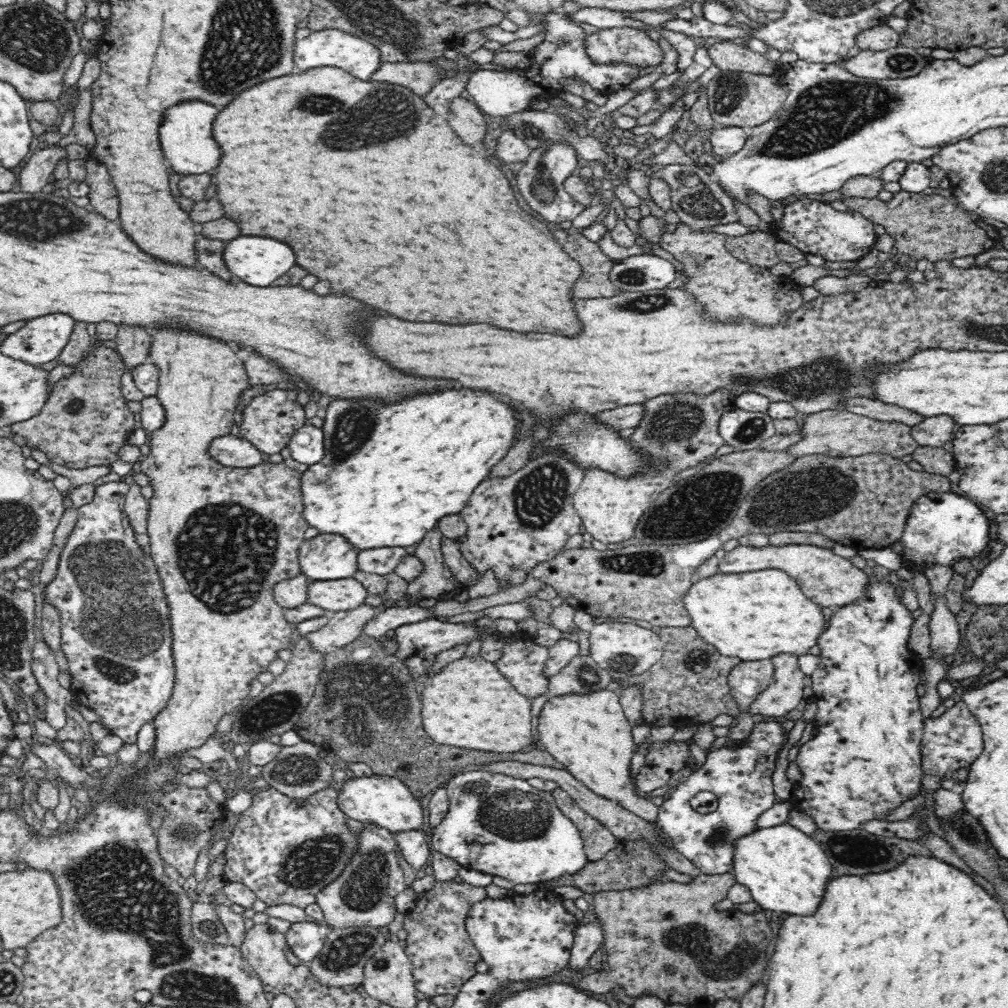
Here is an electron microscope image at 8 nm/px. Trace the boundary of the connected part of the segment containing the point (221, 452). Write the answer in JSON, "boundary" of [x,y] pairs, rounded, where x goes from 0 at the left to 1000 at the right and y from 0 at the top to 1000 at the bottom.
{"boundary":[[[229,432],[208,438],[206,451],[220,462],[228,464],[248,464],[261,458],[260,449],[252,441]]]}

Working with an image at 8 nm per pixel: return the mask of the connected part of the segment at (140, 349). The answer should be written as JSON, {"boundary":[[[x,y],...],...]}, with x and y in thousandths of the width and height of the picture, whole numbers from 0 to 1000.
{"boundary":[[[117,323],[115,345],[121,352],[125,364],[131,365],[149,358],[150,331],[135,323]]]}

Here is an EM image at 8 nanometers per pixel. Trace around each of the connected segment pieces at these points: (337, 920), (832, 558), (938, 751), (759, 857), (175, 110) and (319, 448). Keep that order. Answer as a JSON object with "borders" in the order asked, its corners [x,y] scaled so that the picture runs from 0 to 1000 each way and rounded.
{"borders":[[[[360,816],[359,822],[351,825],[351,828],[356,833],[352,848],[343,857],[342,863],[328,877],[313,887],[313,896],[319,903],[322,917],[329,918],[333,922],[384,919],[391,913],[391,907],[394,905],[392,889],[397,884],[403,883],[401,866],[393,849],[394,844],[397,844],[395,834],[393,834],[391,826],[370,816]]],[[[780,540],[760,542],[738,542],[722,546],[718,554],[713,556],[713,567],[730,568],[750,567],[760,564],[778,565],[796,581],[796,587],[814,602],[837,601],[857,591],[857,583],[861,581],[861,570],[858,565],[847,563],[840,554],[829,551],[825,545],[800,540]]],[[[956,695],[939,702],[931,711],[916,712],[916,730],[913,740],[913,761],[916,770],[930,770],[935,774],[941,764],[960,762],[976,744],[974,723],[970,713]]],[[[781,815],[764,821],[750,821],[736,827],[727,836],[727,861],[725,866],[731,877],[740,879],[756,902],[782,906],[782,908],[806,908],[813,901],[819,871],[823,871],[825,857],[815,841],[799,825]]],[[[181,99],[163,109],[161,123],[157,127],[157,138],[159,138],[161,152],[170,170],[178,174],[200,173],[200,171],[208,171],[210,167],[216,165],[218,145],[208,135],[214,113],[216,113],[216,109],[210,103],[196,101],[196,99],[192,99],[192,101]]],[[[304,421],[290,433],[285,443],[292,458],[313,460],[321,452],[321,431],[317,425]]]]}

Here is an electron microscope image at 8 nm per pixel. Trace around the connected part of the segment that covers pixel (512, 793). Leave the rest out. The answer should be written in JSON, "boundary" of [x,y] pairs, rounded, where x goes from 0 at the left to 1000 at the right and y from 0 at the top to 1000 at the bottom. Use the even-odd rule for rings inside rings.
{"boundary":[[[461,763],[455,769],[450,769],[450,772],[446,773],[446,776],[441,780],[444,794],[446,795],[444,806],[440,813],[428,825],[429,844],[435,847],[438,847],[440,850],[444,849],[448,854],[454,855],[458,860],[466,863],[478,865],[480,867],[495,869],[500,872],[504,872],[506,875],[513,877],[535,877],[541,874],[550,874],[555,870],[562,867],[570,867],[577,863],[578,859],[581,859],[584,854],[582,853],[579,837],[575,824],[571,821],[571,818],[560,810],[560,807],[554,802],[552,793],[548,790],[548,787],[534,784],[528,781],[520,773],[512,773],[506,771],[506,769],[488,768],[480,763]]]}

